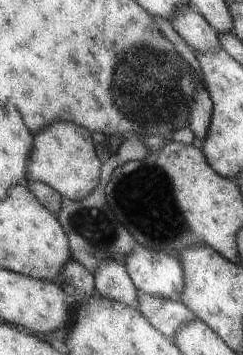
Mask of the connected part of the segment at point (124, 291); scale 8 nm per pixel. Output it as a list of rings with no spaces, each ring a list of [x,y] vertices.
[[[116,259],[101,262],[93,273],[94,286],[99,295],[125,305],[138,305],[138,289],[127,273],[126,267]]]

